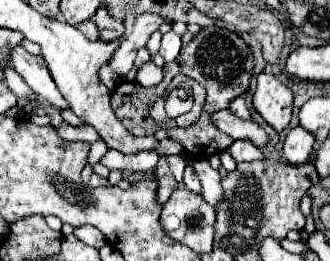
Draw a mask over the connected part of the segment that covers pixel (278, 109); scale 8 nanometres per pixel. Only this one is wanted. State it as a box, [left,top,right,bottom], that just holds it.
[252,73,292,133]

